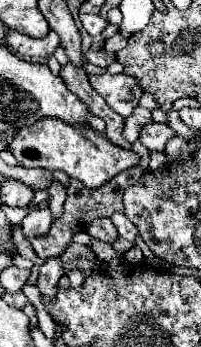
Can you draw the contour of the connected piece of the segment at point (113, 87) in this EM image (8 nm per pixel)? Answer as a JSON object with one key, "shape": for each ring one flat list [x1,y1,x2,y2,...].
{"shape":[[90,75,90,85,106,99,106,103,122,117,128,117,142,97,142,89,136,85,134,77,120,75]]}

